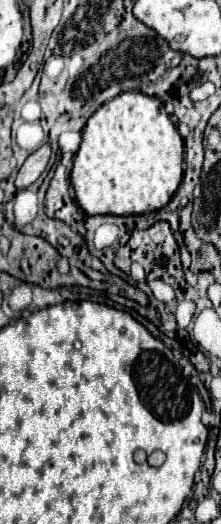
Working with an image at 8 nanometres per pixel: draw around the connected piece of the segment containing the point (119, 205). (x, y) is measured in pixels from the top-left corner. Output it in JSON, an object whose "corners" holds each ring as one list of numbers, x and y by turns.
{"corners":[[125,91,115,99,103,103,87,121,83,141,75,155,71,185,79,207,87,215,139,215,165,207,183,179,183,137,173,125,169,113,157,97,139,91]]}

